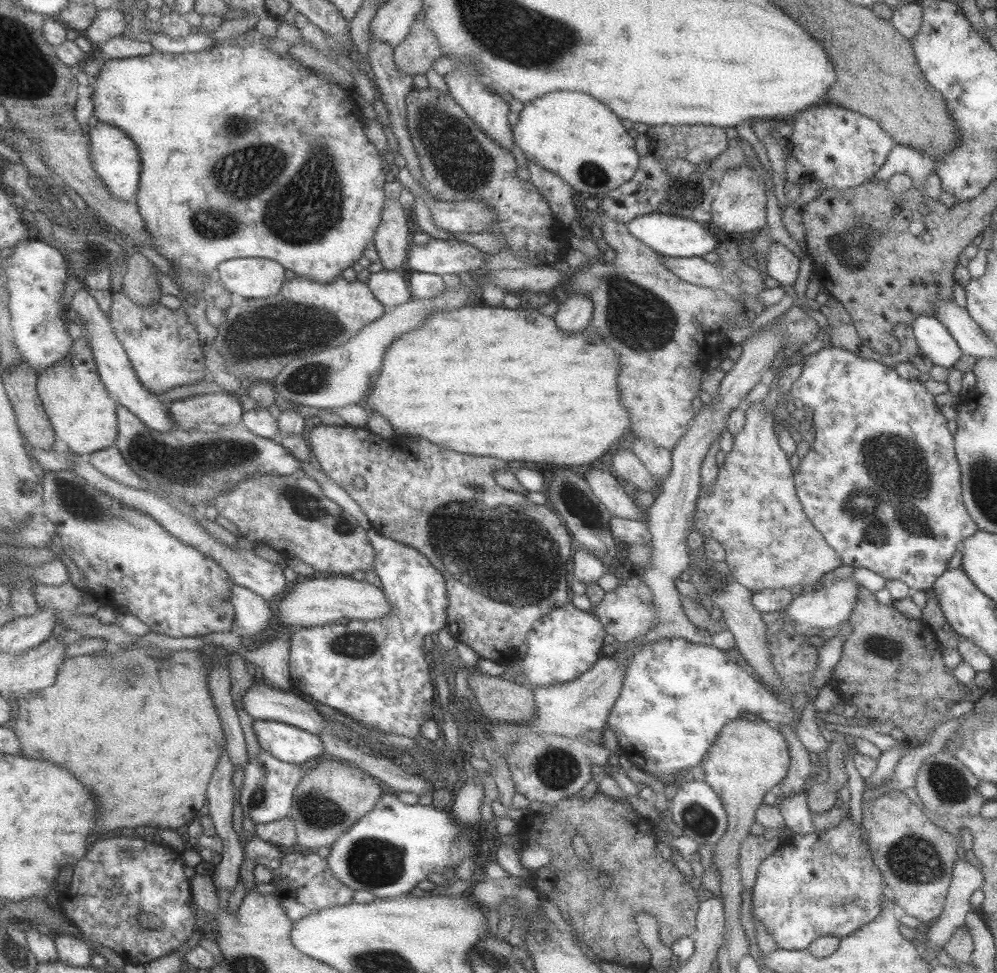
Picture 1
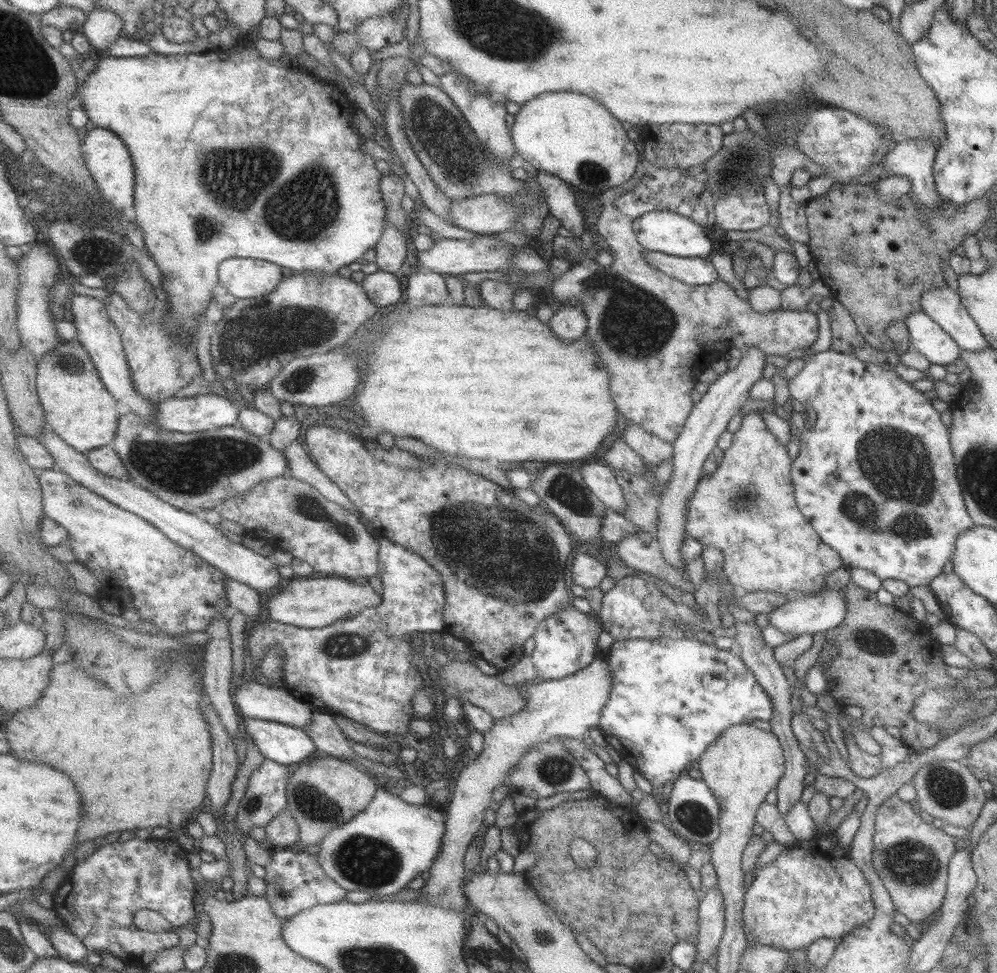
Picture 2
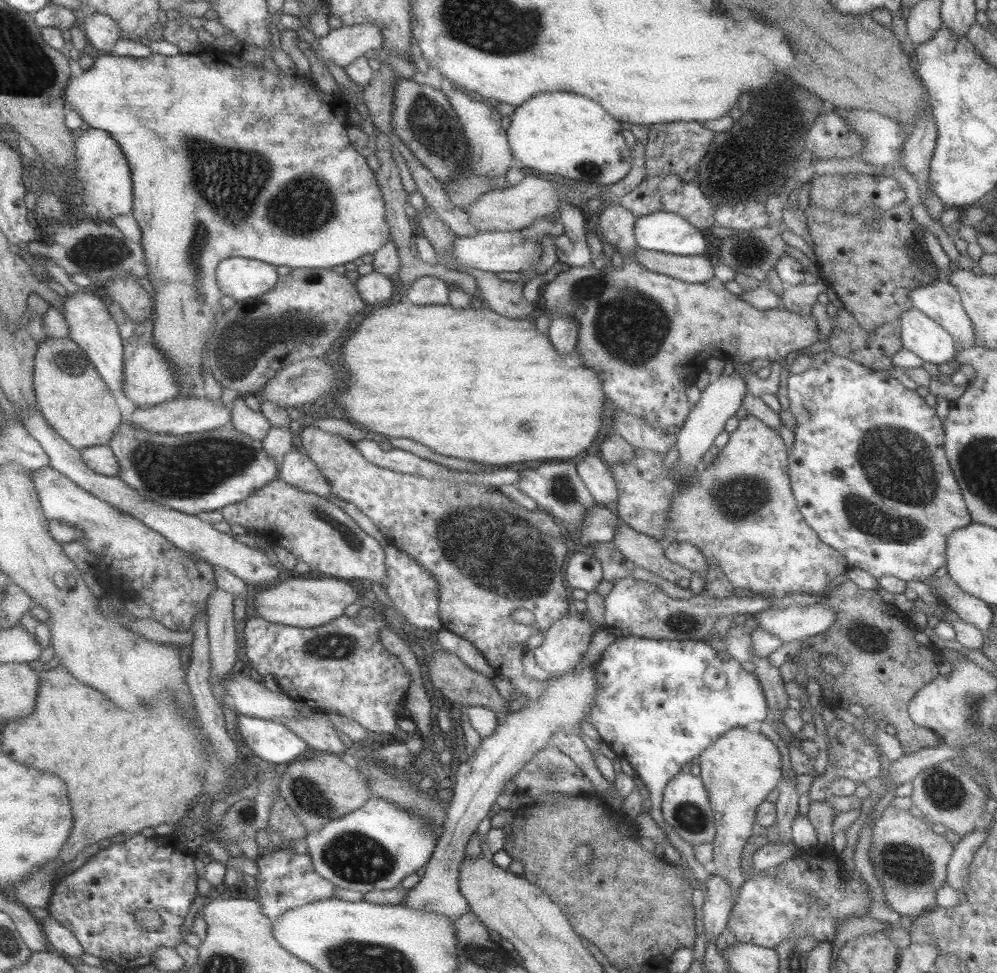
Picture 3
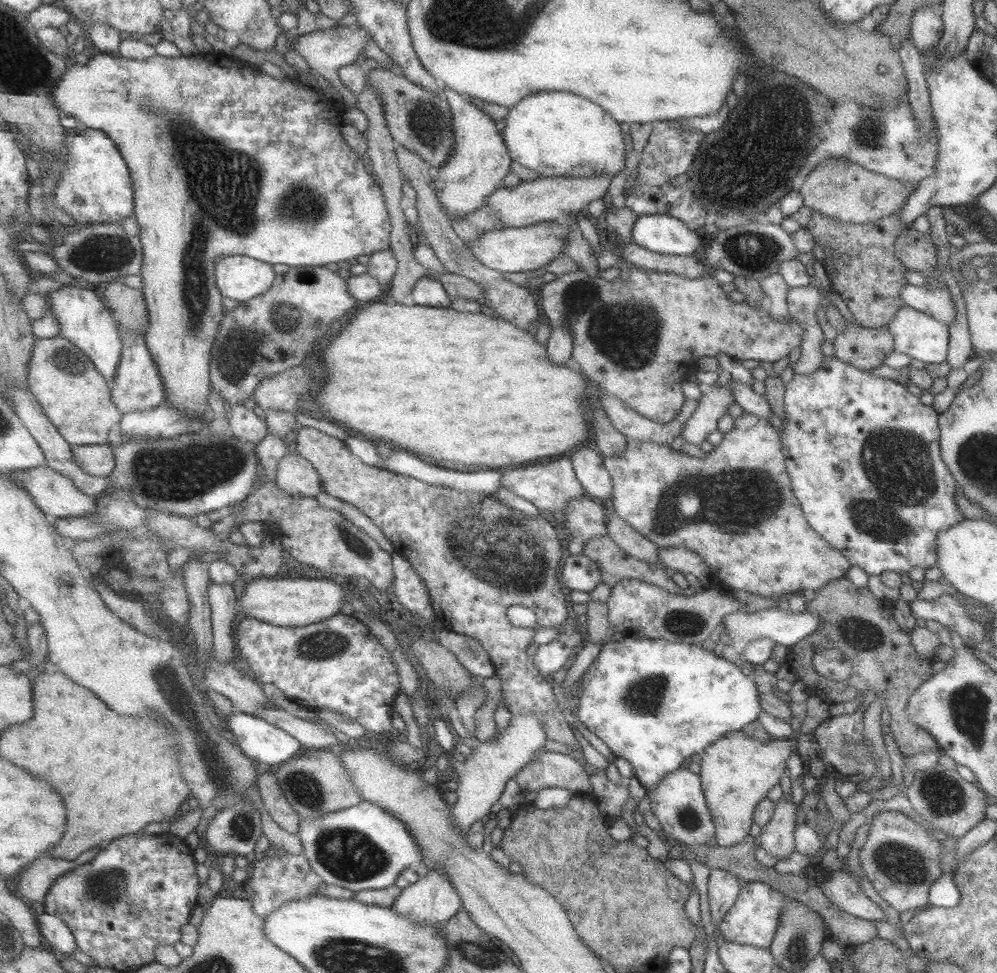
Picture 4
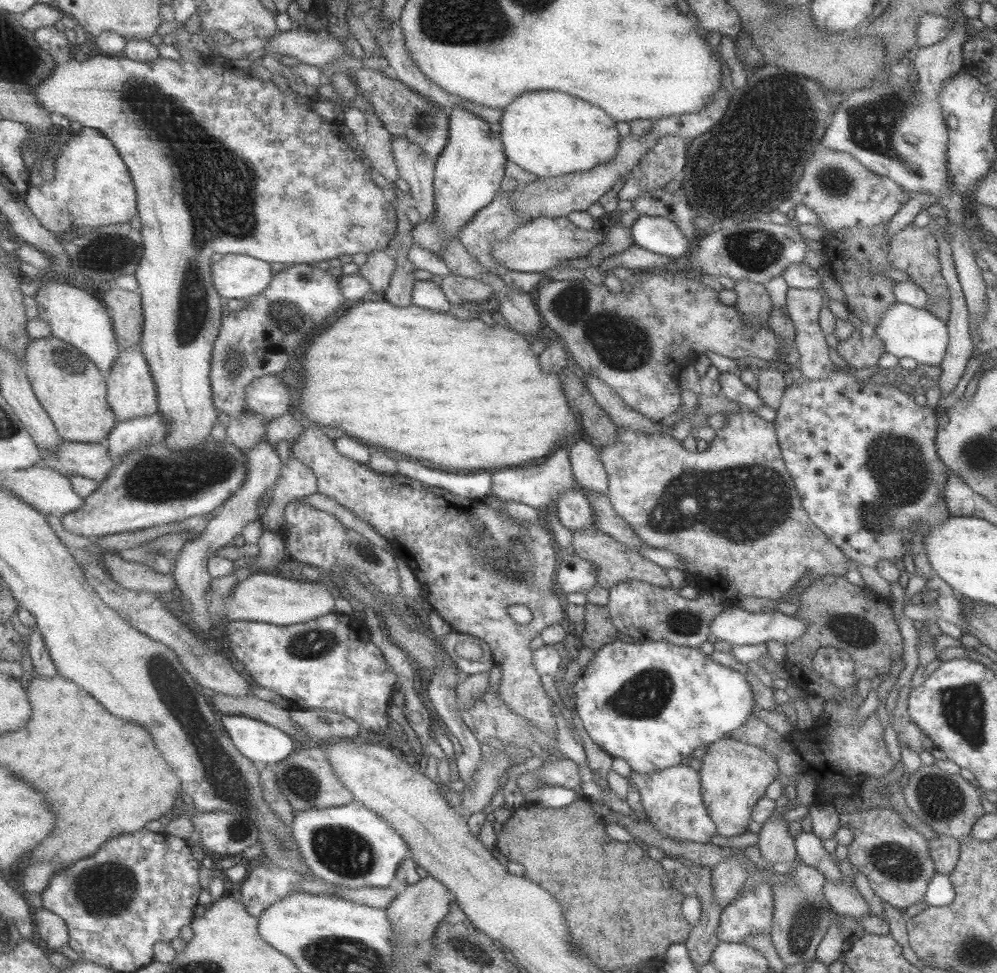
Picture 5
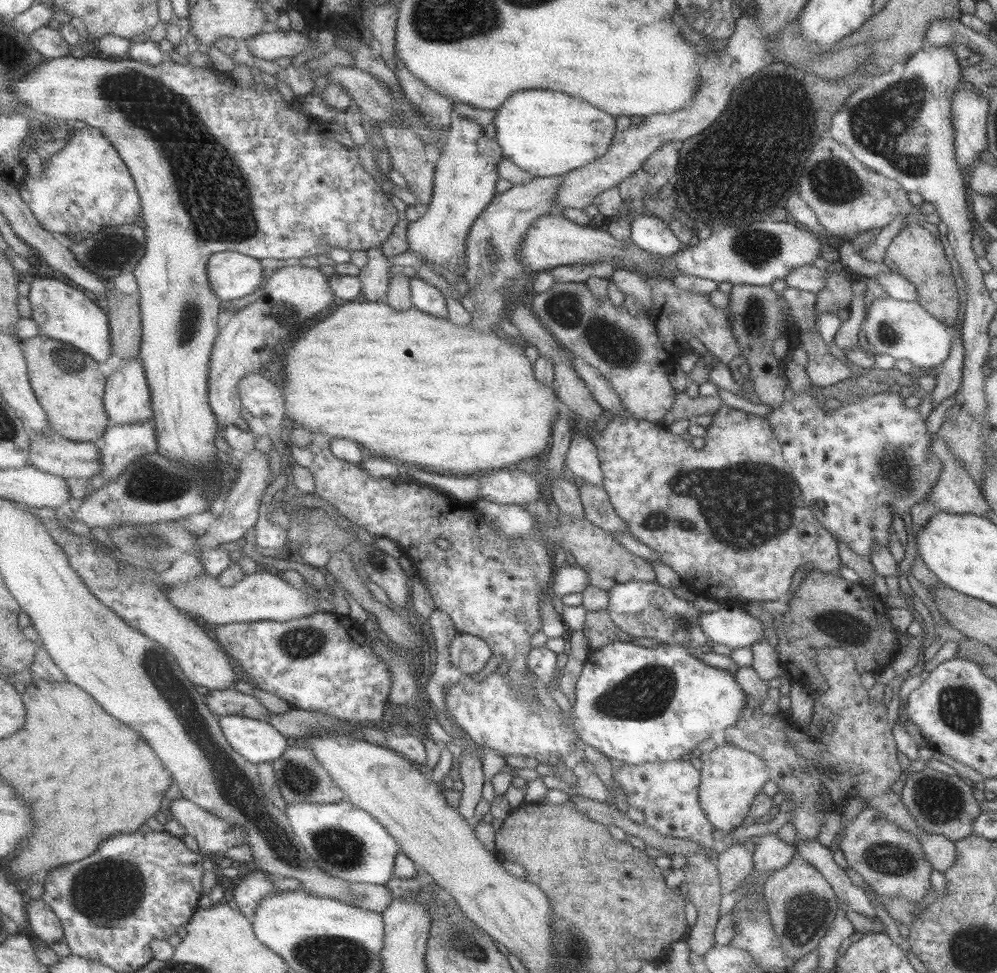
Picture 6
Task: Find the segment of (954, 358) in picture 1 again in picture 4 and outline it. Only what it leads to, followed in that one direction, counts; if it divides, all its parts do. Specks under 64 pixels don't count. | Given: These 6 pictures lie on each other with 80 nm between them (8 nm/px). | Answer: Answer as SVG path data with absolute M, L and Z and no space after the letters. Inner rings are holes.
M903 305L894 312L893 318L886 324L886 330L893 339L893 352L906 354L909 358L925 364L939 364L945 360L948 349L948 326L932 316Z

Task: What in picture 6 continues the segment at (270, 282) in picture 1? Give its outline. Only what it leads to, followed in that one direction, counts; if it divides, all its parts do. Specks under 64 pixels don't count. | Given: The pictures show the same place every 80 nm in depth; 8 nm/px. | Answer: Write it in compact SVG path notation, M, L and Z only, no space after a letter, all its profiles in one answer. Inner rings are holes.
M237 251L216 252L208 262L213 291L227 301L254 294L263 282L263 269L259 259Z

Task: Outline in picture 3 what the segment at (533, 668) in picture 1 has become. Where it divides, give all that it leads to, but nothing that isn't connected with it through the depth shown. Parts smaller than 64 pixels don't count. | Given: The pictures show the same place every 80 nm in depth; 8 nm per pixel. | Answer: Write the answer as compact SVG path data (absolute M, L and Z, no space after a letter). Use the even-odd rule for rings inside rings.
M573 610L568 615L563 615L545 631L545 642L534 651L538 668L553 678L571 673L581 662L591 640L593 628L589 626L589 622L577 618L577 615L579 613Z

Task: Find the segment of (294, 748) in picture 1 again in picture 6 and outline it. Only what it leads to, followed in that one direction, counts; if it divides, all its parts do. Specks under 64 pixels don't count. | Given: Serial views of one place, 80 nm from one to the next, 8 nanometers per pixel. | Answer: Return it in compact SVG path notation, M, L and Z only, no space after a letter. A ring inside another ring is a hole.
M243 715L219 716L227 740L250 762L263 764L281 759L293 741L271 723Z

